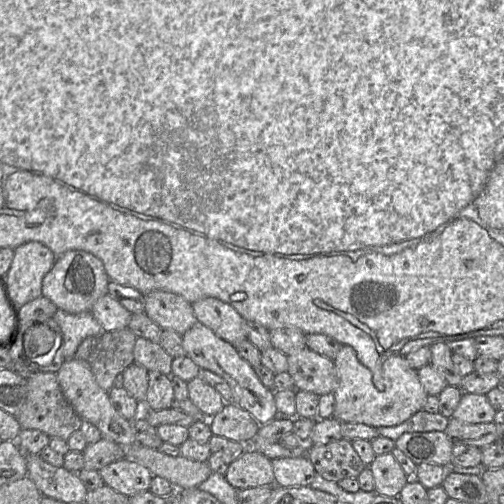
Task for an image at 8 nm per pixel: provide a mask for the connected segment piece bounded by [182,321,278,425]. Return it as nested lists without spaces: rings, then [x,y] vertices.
[[[198,321],[182,335],[182,343],[186,355],[201,369],[210,370],[227,381],[233,393],[232,402],[247,410],[260,425],[276,418],[278,410],[274,398],[275,391],[263,385],[253,366],[240,356],[234,345]]]

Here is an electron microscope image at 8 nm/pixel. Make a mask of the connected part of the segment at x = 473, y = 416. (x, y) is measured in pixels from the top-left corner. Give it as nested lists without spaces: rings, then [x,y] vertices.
[[[463,393],[451,418],[463,423],[480,424],[497,422],[500,415],[486,395]]]

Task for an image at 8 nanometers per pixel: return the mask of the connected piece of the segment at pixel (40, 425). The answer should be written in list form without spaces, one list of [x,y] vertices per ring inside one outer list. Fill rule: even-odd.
[[[54,372],[31,373],[27,378],[27,398],[16,418],[22,429],[36,429],[50,437],[68,440],[70,435],[80,430],[82,419],[67,402],[61,392]]]

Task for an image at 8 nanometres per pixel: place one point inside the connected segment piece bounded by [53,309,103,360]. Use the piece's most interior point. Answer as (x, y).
(75, 328)

